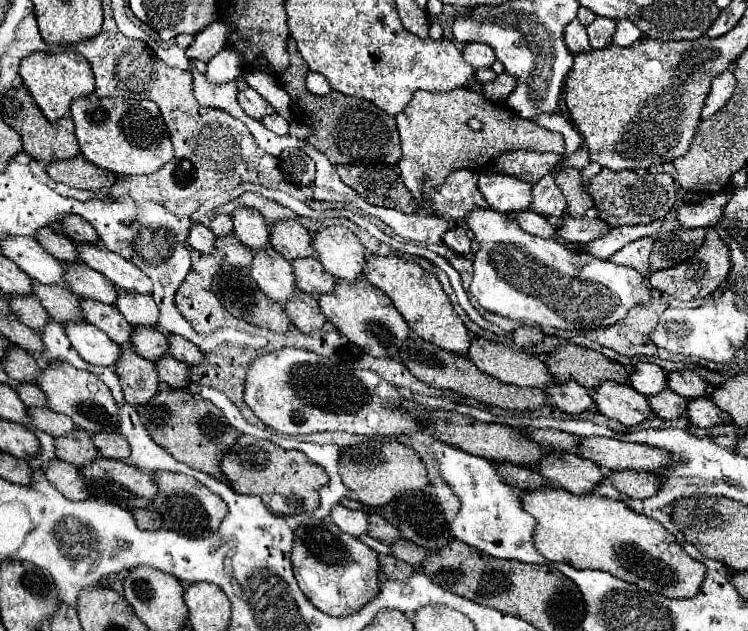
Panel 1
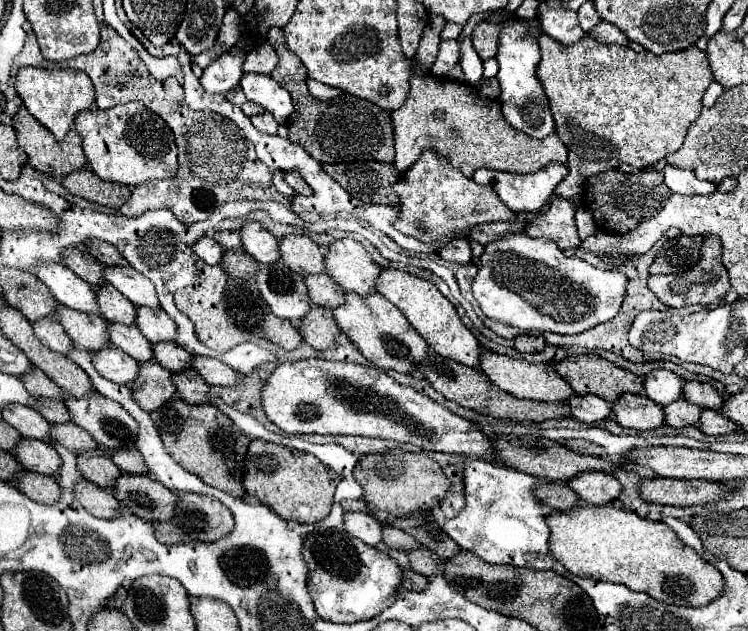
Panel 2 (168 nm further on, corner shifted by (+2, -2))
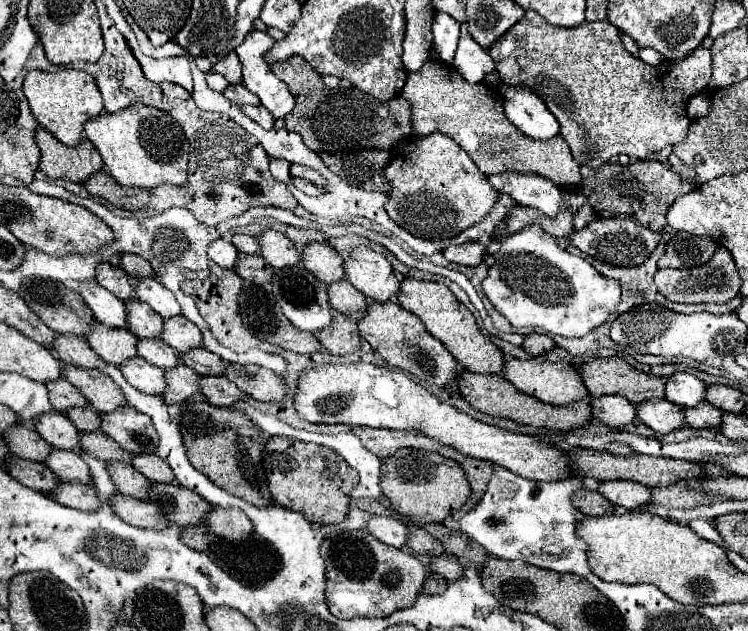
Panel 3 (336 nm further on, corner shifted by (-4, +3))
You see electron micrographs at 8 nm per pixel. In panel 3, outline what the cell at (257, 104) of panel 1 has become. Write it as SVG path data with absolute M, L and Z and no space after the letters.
M229 84L229 88L225 90L225 96L231 102L237 102L239 106L245 106L245 104L261 104L259 98L253 92L249 92L243 84Z

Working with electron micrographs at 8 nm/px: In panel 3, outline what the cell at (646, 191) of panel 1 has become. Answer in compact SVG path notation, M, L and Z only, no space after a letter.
M639 160L629 166L605 164L599 170L583 166L581 174L583 180L579 190L587 196L589 206L595 210L597 216L601 218L627 216L653 232L659 232L665 226L665 214L673 200L681 194L691 192L691 186L687 182L683 182L669 166L657 160Z

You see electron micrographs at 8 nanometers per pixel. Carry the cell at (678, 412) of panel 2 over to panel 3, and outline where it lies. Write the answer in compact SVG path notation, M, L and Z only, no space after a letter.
M701 402L701 406L683 408L683 414L691 428L719 428L723 412L709 402Z

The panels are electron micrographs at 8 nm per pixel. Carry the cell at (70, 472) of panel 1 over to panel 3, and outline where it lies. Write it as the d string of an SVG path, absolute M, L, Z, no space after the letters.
M121 492L111 496L111 508L117 516L123 518L123 522L139 528L165 528L169 522L159 512L157 506L153 506L147 500L137 500L123 496Z

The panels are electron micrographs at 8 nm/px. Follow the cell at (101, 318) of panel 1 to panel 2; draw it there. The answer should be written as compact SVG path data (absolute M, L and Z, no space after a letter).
M109 323L111 327L111 343L119 349L123 349L127 355L131 355L137 363L155 361L153 357L153 343L143 337L137 327L123 327L121 323Z

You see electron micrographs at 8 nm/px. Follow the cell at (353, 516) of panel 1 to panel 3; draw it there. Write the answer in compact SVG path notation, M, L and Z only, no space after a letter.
M373 514L367 520L367 530L373 538L377 538L379 542L393 546L393 548L401 548L405 544L405 538L407 538L405 524L401 524L395 518L389 518L389 516Z

